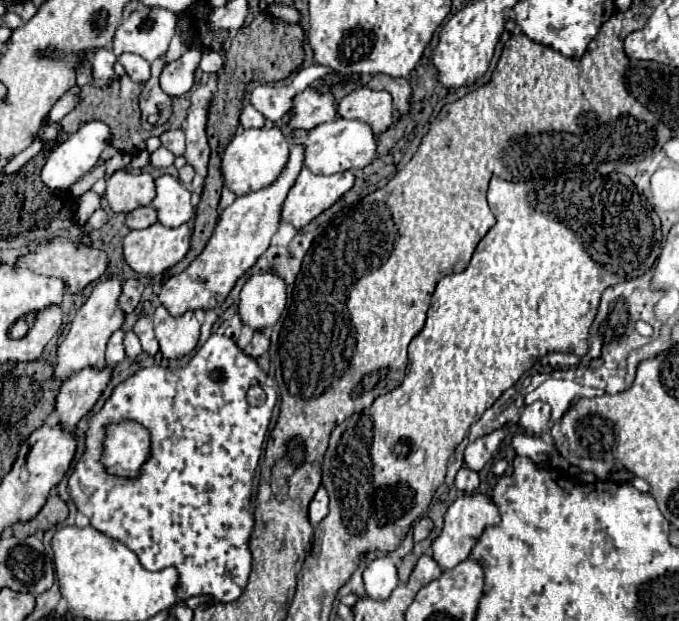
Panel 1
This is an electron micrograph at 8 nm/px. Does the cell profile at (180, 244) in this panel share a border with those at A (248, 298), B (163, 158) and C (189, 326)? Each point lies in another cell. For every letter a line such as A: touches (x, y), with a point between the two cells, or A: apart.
A: apart
B: apart
C: apart

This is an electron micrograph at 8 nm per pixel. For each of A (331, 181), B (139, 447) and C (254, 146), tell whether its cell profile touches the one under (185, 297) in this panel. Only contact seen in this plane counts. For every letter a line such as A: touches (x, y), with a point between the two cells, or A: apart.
A: touches (288, 192)
B: apart
C: touches (274, 180)

